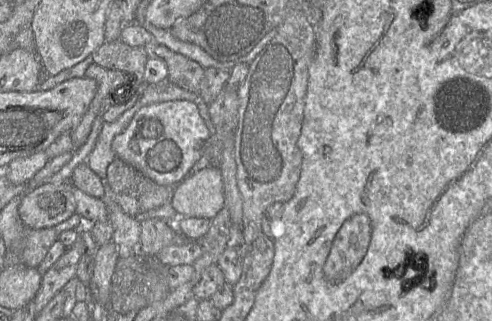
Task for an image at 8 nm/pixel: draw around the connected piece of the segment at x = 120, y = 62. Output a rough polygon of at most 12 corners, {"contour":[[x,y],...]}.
{"contour":[[120,39],[91,54],[107,69],[132,74],[130,94],[144,82],[150,52]]}

